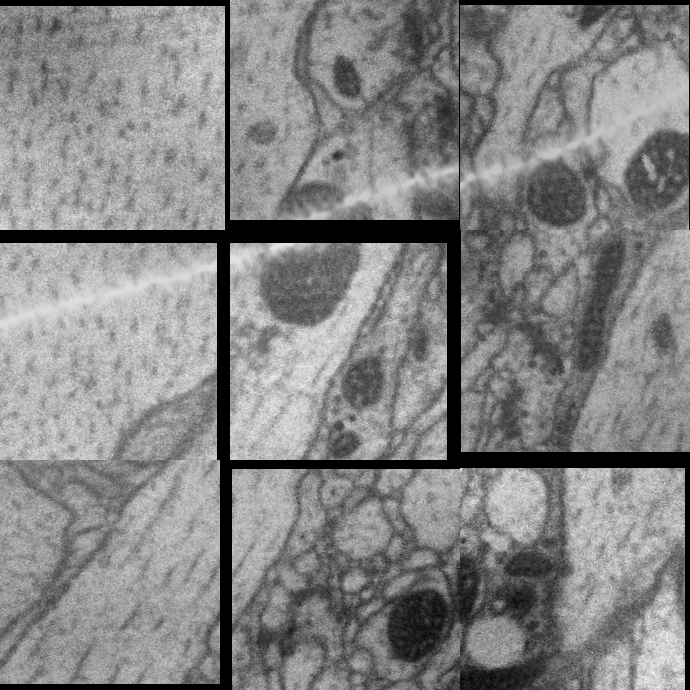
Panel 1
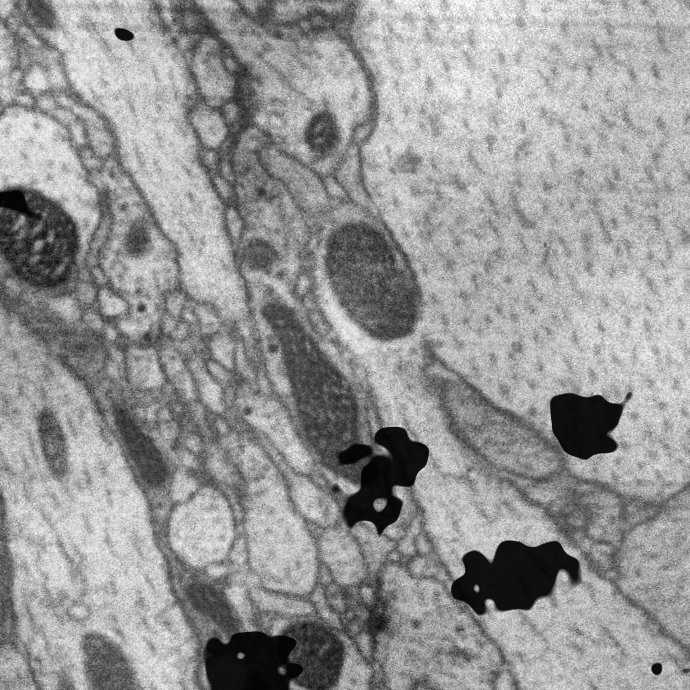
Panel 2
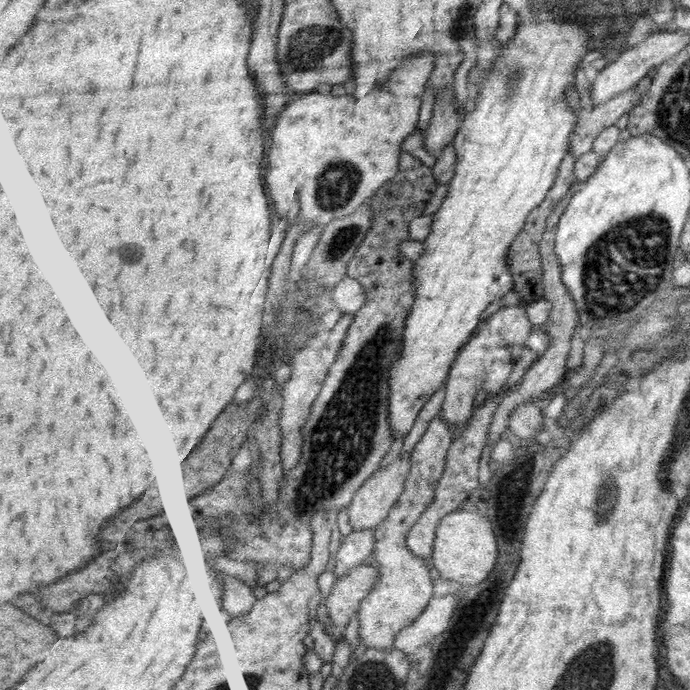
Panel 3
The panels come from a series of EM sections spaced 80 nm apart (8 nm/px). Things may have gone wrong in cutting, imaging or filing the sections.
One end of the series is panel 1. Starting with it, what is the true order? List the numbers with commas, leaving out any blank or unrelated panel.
1, 2, 3

